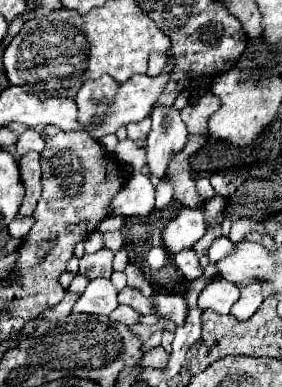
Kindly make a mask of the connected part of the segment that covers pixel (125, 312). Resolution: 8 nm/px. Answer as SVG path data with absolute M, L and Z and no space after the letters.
M119 305L111 315L109 315L109 319L111 321L121 321L121 323L125 323L125 325L135 325L135 323L139 323L139 313L137 311L133 311L131 307L125 307L125 305Z

